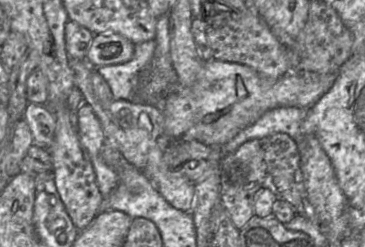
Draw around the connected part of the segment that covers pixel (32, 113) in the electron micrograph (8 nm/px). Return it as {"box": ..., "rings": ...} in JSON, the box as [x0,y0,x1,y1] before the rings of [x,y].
{"box":[22,103,57,149],"rings":[[[29,103],[22,120],[28,124],[35,144],[47,149],[52,147],[56,135],[57,119],[47,106]]]}

